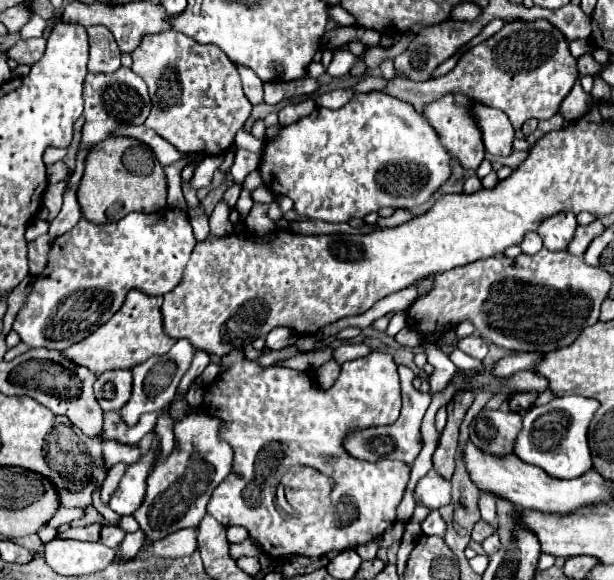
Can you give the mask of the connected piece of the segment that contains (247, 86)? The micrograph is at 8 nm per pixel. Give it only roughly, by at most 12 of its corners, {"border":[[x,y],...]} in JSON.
{"border":[[236,64],[244,94],[252,104],[262,102],[262,82],[248,68]]}

